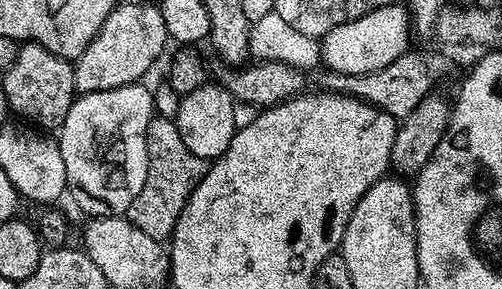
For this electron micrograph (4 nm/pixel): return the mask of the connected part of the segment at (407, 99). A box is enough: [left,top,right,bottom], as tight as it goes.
[325,51,448,119]

